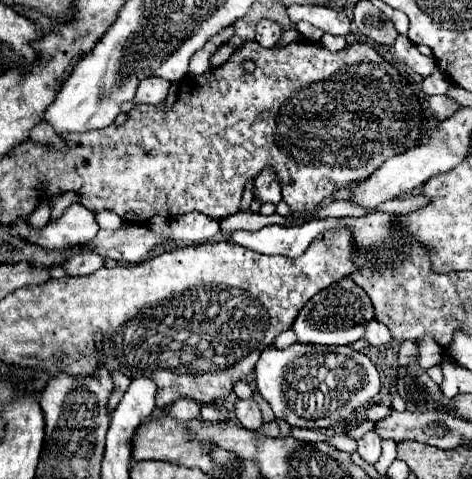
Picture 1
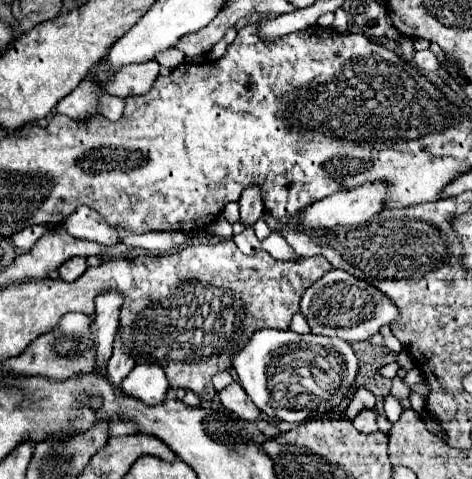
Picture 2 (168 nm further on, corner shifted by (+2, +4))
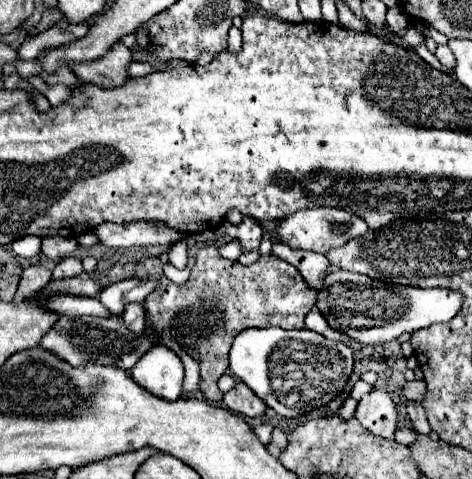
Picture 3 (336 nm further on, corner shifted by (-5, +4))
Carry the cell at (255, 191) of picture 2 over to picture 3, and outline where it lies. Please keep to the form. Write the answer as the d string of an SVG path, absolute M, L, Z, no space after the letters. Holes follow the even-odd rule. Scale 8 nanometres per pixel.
M244 218L240 224L238 224L238 234L236 234L236 240L242 244L242 252L252 252L252 250L258 250L260 246L260 240L262 240L262 228L258 226L258 222L254 218Z

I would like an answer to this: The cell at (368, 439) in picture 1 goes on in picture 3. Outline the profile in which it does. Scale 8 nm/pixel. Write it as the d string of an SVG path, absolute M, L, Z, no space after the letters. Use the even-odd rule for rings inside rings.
M374 388L370 394L362 396L354 416L372 434L394 440L394 432L398 428L398 412L386 390Z

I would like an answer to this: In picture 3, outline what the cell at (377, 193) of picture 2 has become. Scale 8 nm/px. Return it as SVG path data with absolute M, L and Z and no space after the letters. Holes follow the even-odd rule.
M310 208L310 210L300 210L300 212L294 212L292 216L282 218L276 226L276 240L284 242L296 250L310 250L310 252L326 254L330 248L340 248L348 240L352 240L356 236L364 236L364 232L368 232L368 226L364 224L364 220L346 210Z

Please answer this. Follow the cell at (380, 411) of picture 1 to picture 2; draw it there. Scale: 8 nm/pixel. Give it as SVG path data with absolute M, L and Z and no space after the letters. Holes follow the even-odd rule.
M359 388L347 408L347 416L353 420L353 416L357 416L357 412L365 410L365 408L377 408L377 400L375 396L367 390L367 388Z

